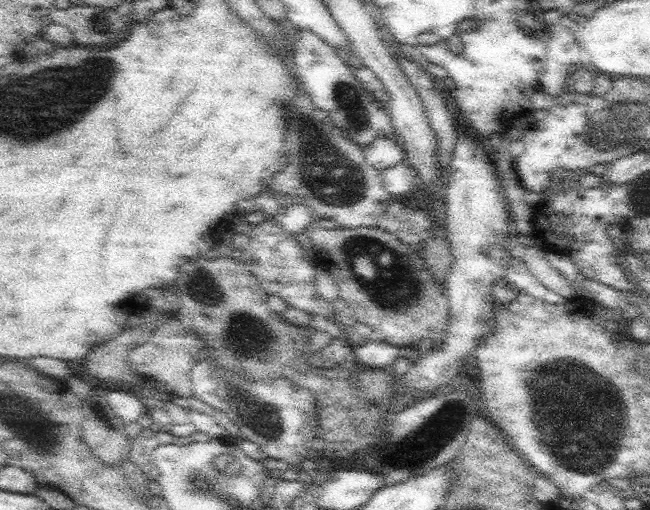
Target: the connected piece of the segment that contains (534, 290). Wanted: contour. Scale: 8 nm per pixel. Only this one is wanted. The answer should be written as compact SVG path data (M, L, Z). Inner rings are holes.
M510 259L508 270L505 276L519 291L524 291L529 295L544 299L549 303L558 303L562 301L562 297L554 291L549 290L530 272L526 262L522 259Z

